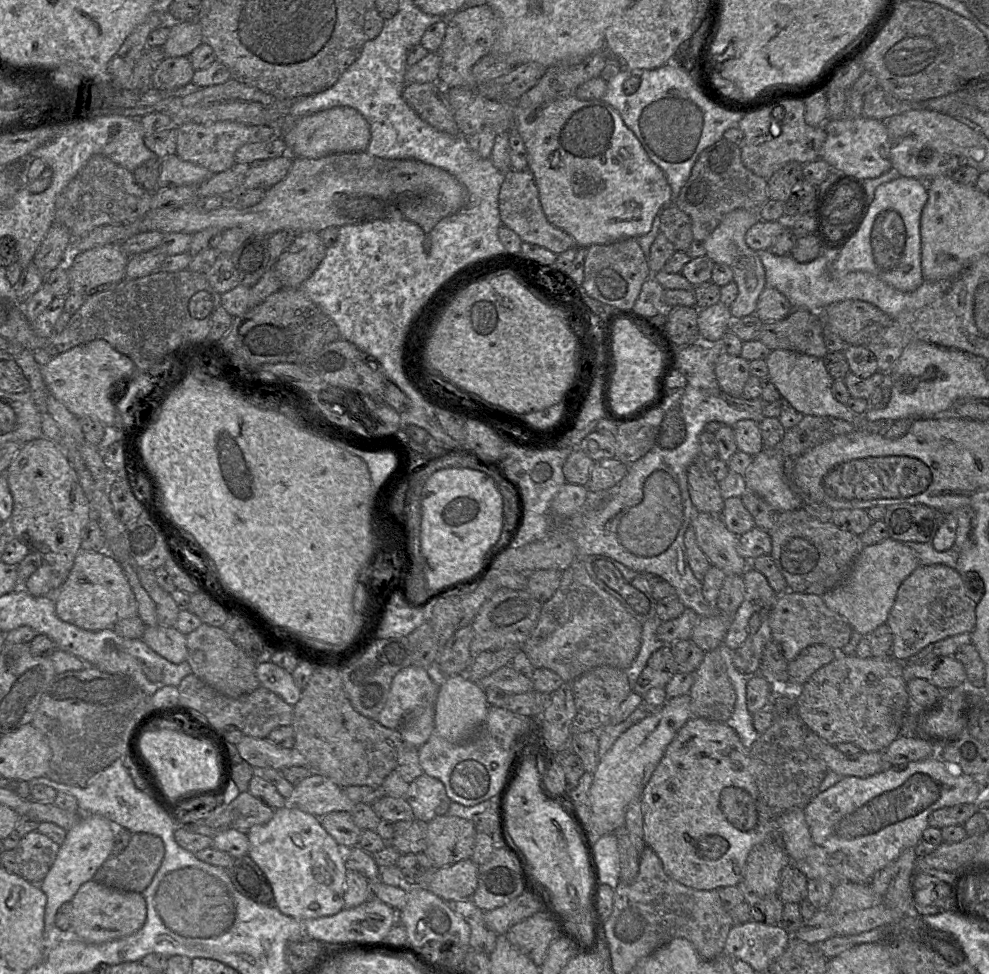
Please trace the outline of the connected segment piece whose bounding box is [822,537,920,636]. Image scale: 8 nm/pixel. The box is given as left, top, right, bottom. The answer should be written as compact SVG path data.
M888 537L863 547L844 580L823 594L822 600L830 610L846 619L853 631L866 636L886 624L900 585L918 566L919 559L909 545Z

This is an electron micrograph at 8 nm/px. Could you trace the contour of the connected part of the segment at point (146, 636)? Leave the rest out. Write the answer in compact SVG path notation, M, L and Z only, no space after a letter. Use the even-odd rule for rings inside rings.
M146 626L142 639L153 651L174 664L187 660L187 637L175 627Z

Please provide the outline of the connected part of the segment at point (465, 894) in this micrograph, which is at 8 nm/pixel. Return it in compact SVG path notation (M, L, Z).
M465 859L437 869L426 888L444 901L471 900L477 883L478 865Z

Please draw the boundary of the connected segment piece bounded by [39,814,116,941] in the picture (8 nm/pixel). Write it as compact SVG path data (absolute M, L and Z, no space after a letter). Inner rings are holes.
M84 814L83 817L67 831L66 839L45 878L39 884L47 896L45 909L46 937L55 938L55 915L65 902L71 902L79 888L92 880L102 864L112 855L116 827L106 818L95 814Z

